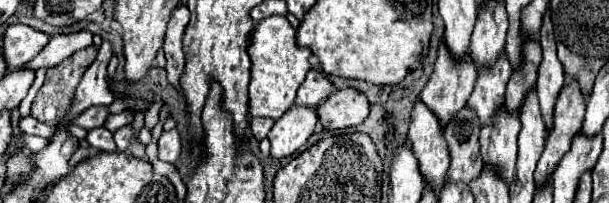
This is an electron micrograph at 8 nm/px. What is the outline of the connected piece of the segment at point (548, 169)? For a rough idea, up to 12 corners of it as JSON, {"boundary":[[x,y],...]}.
{"boundary":[[565,84],[553,110],[553,128],[535,170],[537,186],[551,176],[581,130],[585,98]]}

